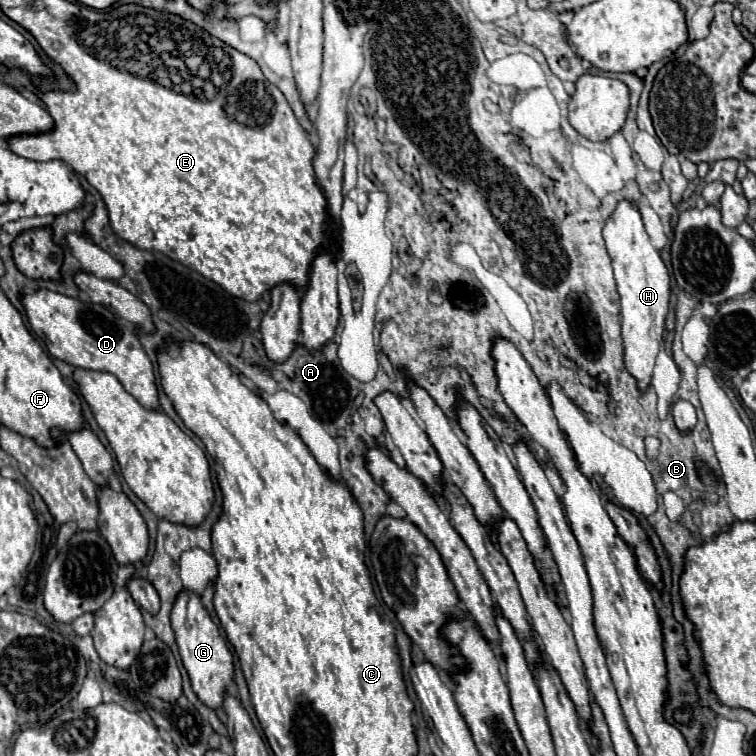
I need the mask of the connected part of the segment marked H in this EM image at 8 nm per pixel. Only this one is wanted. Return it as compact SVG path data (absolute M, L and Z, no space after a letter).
M621 200L603 228L607 252L613 262L615 280L621 296L621 326L625 344L625 366L637 378L639 388L645 388L653 376L655 356L665 332L665 318L669 308L669 274L653 248L645 230L639 208L631 200Z

